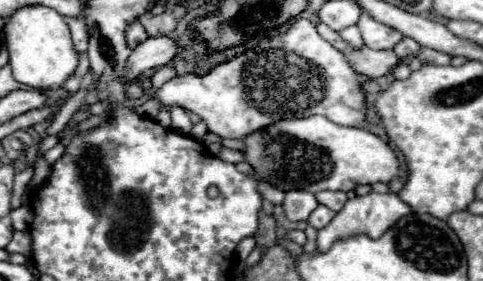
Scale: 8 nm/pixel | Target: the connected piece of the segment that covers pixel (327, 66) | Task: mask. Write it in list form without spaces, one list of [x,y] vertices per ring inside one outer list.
[[[299,17],[287,33],[273,35],[263,39],[255,49],[235,57],[229,63],[215,67],[209,75],[183,75],[173,77],[161,87],[149,89],[149,99],[159,101],[163,107],[183,107],[197,113],[209,127],[211,133],[219,137],[243,139],[247,133],[255,129],[263,129],[271,125],[271,121],[281,121],[283,117],[311,117],[311,115],[325,115],[333,123],[347,125],[347,127],[365,127],[365,97],[361,91],[361,77],[347,65],[343,53],[339,53],[331,43],[321,39],[315,25],[307,19]]]

